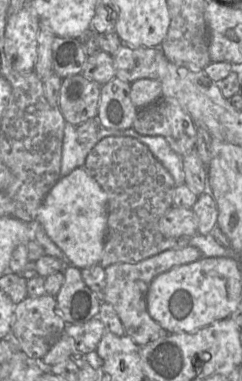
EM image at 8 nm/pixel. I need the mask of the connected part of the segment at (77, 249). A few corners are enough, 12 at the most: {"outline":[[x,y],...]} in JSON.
{"outline":[[84,168],[61,177],[35,220],[70,265],[100,263],[108,197]]}

